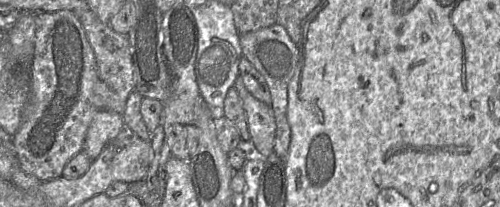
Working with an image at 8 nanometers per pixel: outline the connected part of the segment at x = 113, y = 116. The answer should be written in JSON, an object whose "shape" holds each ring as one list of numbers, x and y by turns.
{"shape":[[98,110,88,128,82,151,93,162,124,125,122,114]]}

